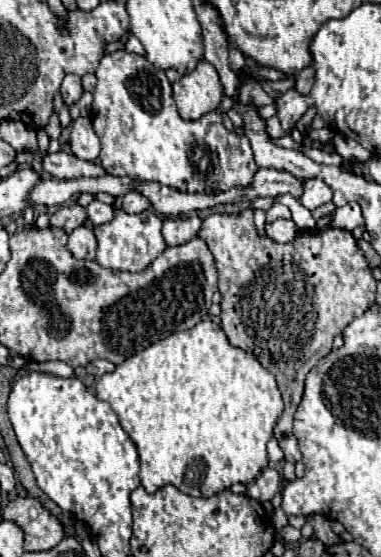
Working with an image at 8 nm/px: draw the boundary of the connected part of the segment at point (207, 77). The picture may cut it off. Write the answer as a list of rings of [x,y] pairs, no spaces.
[[[206,60],[198,62],[198,66],[172,84],[174,102],[178,106],[178,114],[184,120],[198,120],[210,110],[216,110],[222,98],[222,84],[218,72]]]

